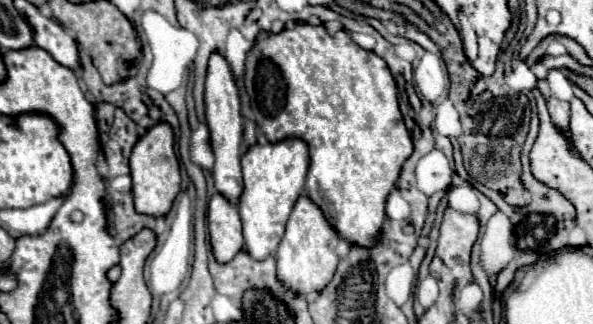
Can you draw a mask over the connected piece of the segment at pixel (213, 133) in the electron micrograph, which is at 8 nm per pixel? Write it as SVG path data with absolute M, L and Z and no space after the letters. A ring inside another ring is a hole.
M214 52L210 56L204 102L206 102L206 124L210 130L210 144L212 144L212 152L216 156L216 162L214 162L212 169L216 192L222 194L226 200L230 200L230 204L238 206L238 196L242 194L242 172L240 172L242 114L240 114L238 86L236 86L234 76L228 68L228 62L218 52Z

